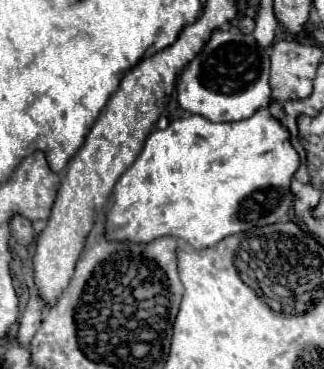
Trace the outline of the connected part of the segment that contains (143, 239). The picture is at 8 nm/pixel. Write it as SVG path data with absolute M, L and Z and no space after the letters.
M261 108L259 112L255 112L255 116L251 116L247 120L239 120L239 122L215 124L215 122L203 118L203 116L189 116L189 118L173 120L165 130L153 130L149 134L149 138L145 140L143 150L137 156L137 160L133 162L133 166L117 180L117 184L113 188L113 204L105 212L105 238L111 240L111 242L149 244L149 242L153 242L161 236L173 236L173 238L185 240L195 250L215 246L217 242L221 242L223 238L231 236L231 234L239 234L239 232L245 232L245 230L255 228L255 226L269 226L269 224L275 224L275 222L283 220L287 216L287 212L291 210L293 196L289 192L289 184L291 184L291 176L297 168L299 168L299 156L297 156L297 152L293 150L293 146L289 142L289 132L267 112L267 108Z

